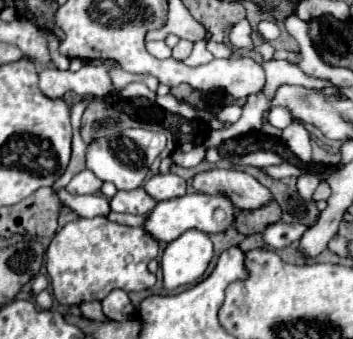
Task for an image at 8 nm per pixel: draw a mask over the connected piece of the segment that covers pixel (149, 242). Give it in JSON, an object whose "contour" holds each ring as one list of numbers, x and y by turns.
{"contour":[[80,217,76,221,66,223,50,241,46,249,46,269,54,297,62,305,82,305,88,301,102,301,114,289,124,289,128,293,150,289,156,283,156,277,148,271,148,263,156,259,156,255,158,255,158,243,148,233,144,233,142,227,124,227,108,221,106,217,94,217,94,219]]}

